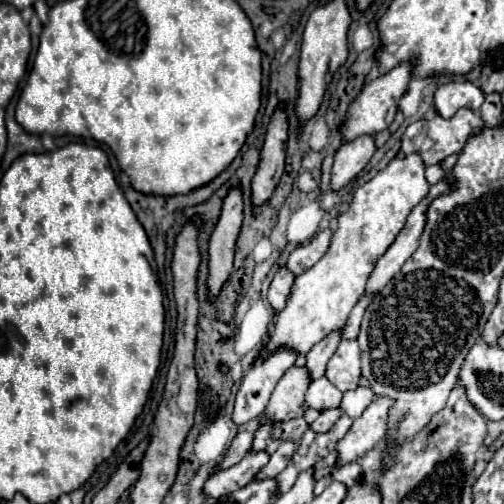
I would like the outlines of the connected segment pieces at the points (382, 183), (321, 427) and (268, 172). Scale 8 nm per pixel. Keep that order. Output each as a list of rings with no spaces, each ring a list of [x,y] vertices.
[[[417,153],[391,159],[385,169],[361,185],[353,195],[349,211],[339,215],[339,227],[333,233],[333,241],[325,257],[295,279],[287,307],[277,313],[271,339],[261,357],[267,357],[279,347],[291,347],[299,353],[307,353],[327,333],[343,327],[351,309],[363,295],[377,259],[393,245],[395,237],[405,227],[407,215],[427,195],[427,191],[429,183],[425,179],[425,163]]]
[[[337,407],[337,409],[327,409],[327,411],[321,411],[321,415],[319,415],[319,419],[311,425],[311,429],[313,431],[317,431],[317,433],[325,433],[325,431],[329,431],[335,423],[337,423],[337,419],[343,415],[345,411],[341,409],[341,407]]]
[[[275,111],[261,151],[261,163],[251,185],[253,207],[259,207],[273,197],[275,187],[283,175],[283,161],[287,149],[285,145],[287,145],[287,115],[285,111]]]

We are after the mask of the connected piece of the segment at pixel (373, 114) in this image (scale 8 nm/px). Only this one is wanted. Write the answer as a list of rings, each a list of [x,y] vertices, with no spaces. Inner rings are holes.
[[[409,59],[409,61],[397,65],[389,73],[373,79],[371,83],[367,83],[363,87],[363,91],[359,93],[359,97],[349,105],[349,111],[347,111],[347,117],[345,117],[345,125],[343,125],[343,139],[345,141],[351,141],[351,139],[355,139],[359,135],[365,135],[365,133],[375,135],[375,133],[387,129],[393,123],[393,119],[395,119],[395,115],[399,111],[397,109],[399,101],[401,101],[401,97],[405,95],[405,91],[409,87],[413,67],[415,67],[415,61]]]

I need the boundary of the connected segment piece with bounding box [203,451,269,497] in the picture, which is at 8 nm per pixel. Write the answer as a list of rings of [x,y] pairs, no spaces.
[[[251,451],[237,465],[215,471],[205,483],[205,489],[203,489],[205,497],[223,497],[249,485],[267,463],[269,463],[267,451],[257,451],[257,453]]]

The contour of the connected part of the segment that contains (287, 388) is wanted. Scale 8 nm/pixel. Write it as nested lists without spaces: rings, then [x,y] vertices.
[[[297,365],[289,367],[269,399],[265,417],[277,419],[277,421],[303,417],[303,413],[309,409],[305,405],[305,393],[307,393],[311,381],[313,379],[311,379],[311,373],[307,367],[297,367]]]

